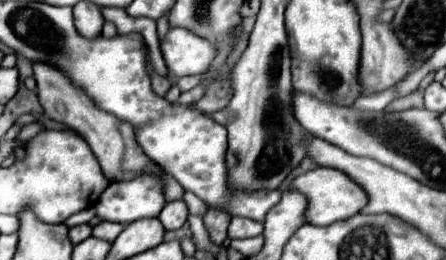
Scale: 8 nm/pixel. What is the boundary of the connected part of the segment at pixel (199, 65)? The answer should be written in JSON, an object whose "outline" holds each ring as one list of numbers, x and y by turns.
{"outline":[[170,28,160,50,168,70,176,78,204,74,216,58,216,48,186,28]]}

